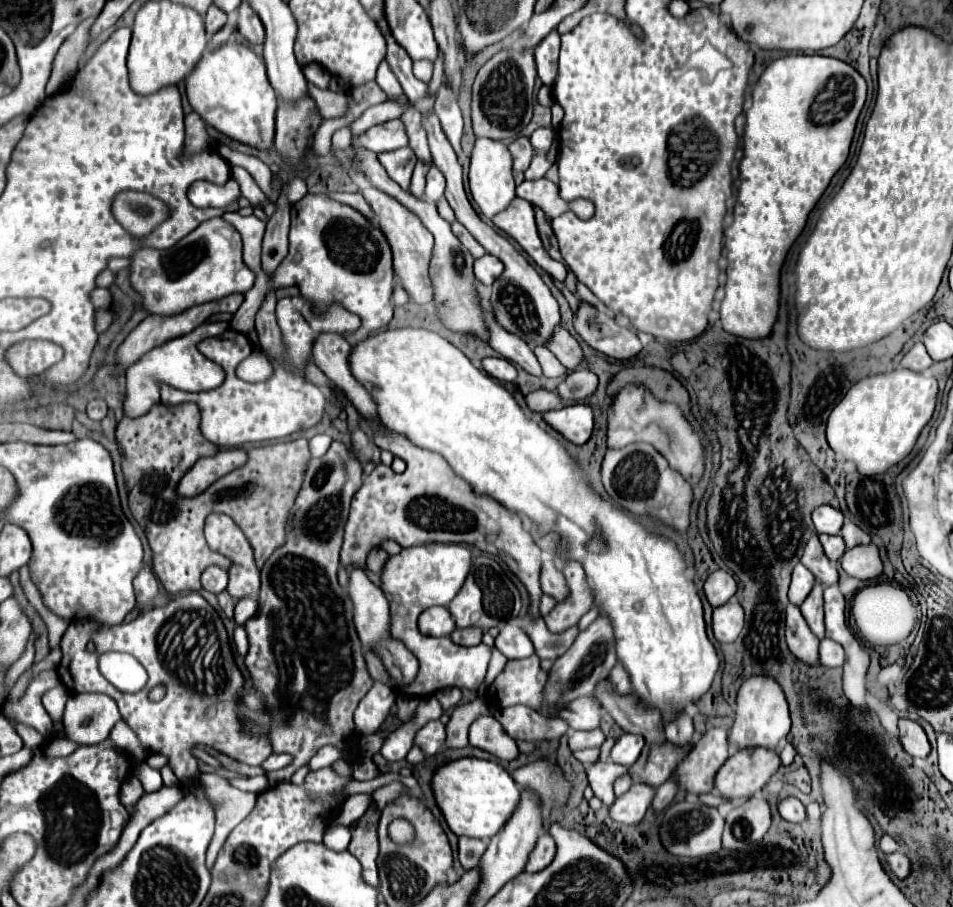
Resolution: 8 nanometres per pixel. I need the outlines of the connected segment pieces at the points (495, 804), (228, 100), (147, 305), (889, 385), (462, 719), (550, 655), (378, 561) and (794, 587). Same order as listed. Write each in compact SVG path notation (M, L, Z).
M461 757L441 765L433 773L431 789L449 829L459 837L493 837L511 817L519 801L519 787L511 779L511 775L499 763L477 757Z
M227 41L217 51L207 51L193 73L185 79L187 97L195 113L219 133L255 149L269 149L275 137L277 97L271 89L261 55Z
M209 219L171 249L139 249L131 257L129 283L143 299L143 309L151 315L177 315L191 305L245 293L255 281L255 273L243 263L241 237L223 219Z
M895 369L885 375L871 375L855 383L827 421L831 449L853 461L863 475L879 475L905 459L923 427L931 421L937 403L937 379L931 373Z
M473 699L469 703L457 705L451 713L451 719L447 723L447 749L457 749L457 747L465 747L469 745L467 741L467 731L471 727L471 723L479 717L479 715L487 715L487 703L481 699Z
M531 617L531 621L525 627L525 631L527 631L527 635L531 637L531 641L535 645L537 655L541 659L555 661L557 657L561 657L571 647L571 639L575 641L575 637L579 633L579 627L573 625L571 629L567 629L563 633L551 633L545 627L545 621L541 617Z
M375 547L375 549L371 551L371 555L367 555L367 567L369 567L371 571L379 573L387 557L389 557L389 555L387 555L387 551L385 551L383 547Z
M801 563L793 569L793 579L791 579L791 587L789 587L789 601L793 605L801 605L805 601L805 597L809 595L809 591L813 589L815 577L813 573L809 573Z

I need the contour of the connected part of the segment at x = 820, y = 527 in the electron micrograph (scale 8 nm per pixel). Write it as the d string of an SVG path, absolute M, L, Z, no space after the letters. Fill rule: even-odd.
M821 505L813 511L813 523L817 533L837 535L843 527L843 513L831 505Z

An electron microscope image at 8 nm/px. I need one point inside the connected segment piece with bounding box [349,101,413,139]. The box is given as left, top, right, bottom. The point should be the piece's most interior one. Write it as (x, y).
(389, 110)

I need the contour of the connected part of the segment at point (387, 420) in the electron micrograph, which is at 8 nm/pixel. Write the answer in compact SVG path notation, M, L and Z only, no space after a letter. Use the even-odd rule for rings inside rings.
M411 327L379 331L375 337L367 337L363 345L353 347L351 373L355 373L359 383L375 397L379 419L387 429L411 437L413 445L419 445L421 449L437 451L477 493L489 495L503 507L539 523L541 533L555 531L559 535L561 553L583 563L587 581L595 593L595 603L601 603L601 613L607 615L615 627L617 657L631 675L631 693L637 695L645 707L661 709L663 721L669 723L685 709L687 701L695 703L709 689L713 675L717 673L717 653L705 633L701 599L693 583L683 577L683 555L669 539L647 533L629 513L593 493L593 489L581 481L585 475L575 465L575 459L569 457L543 425L525 417L505 387L493 381L483 369L473 367L473 363L441 335ZM593 523L601 527L601 533L609 543L603 553L589 553L585 549L585 543L595 529Z

